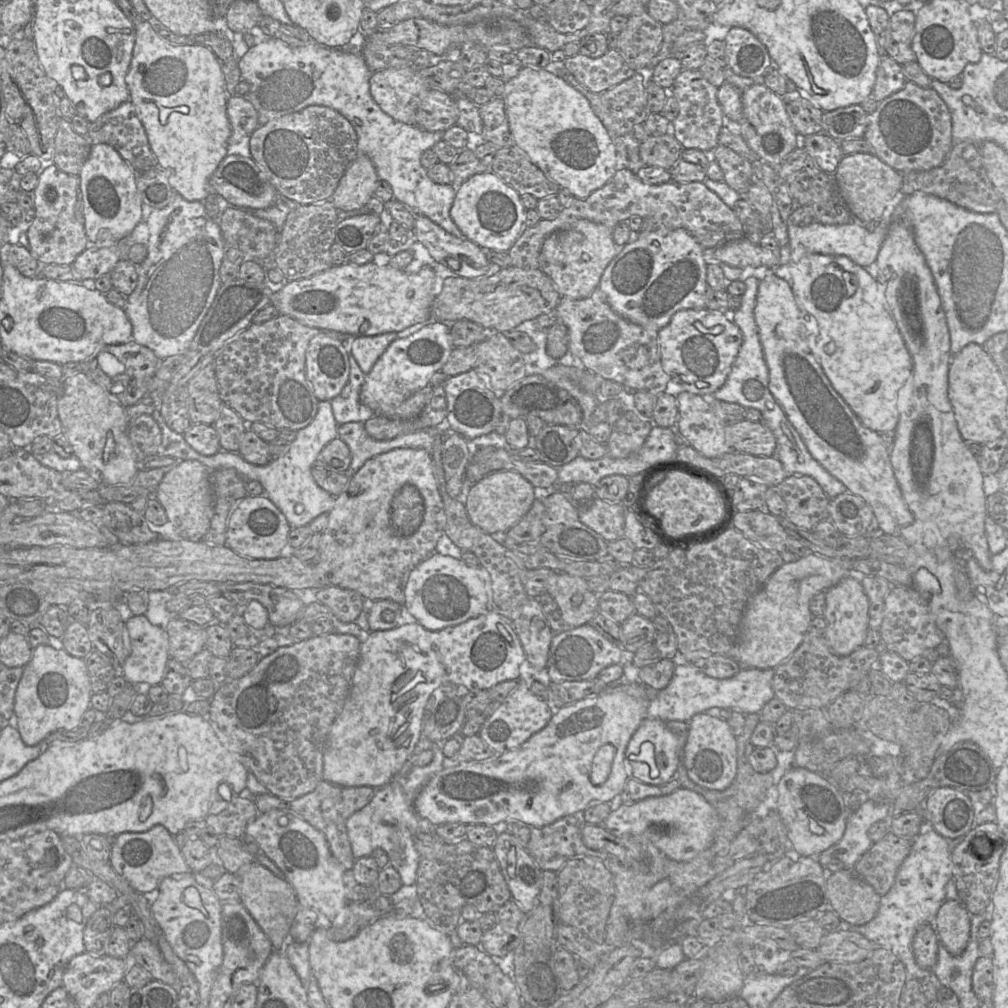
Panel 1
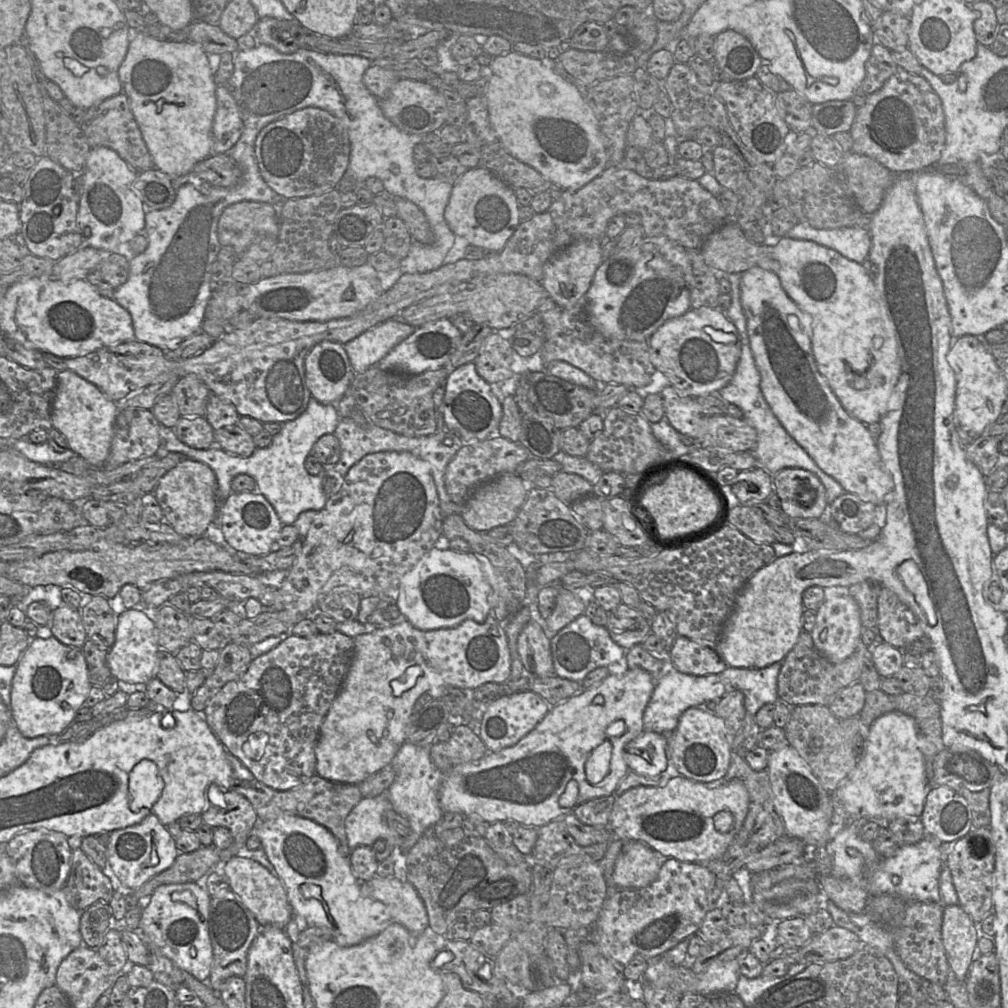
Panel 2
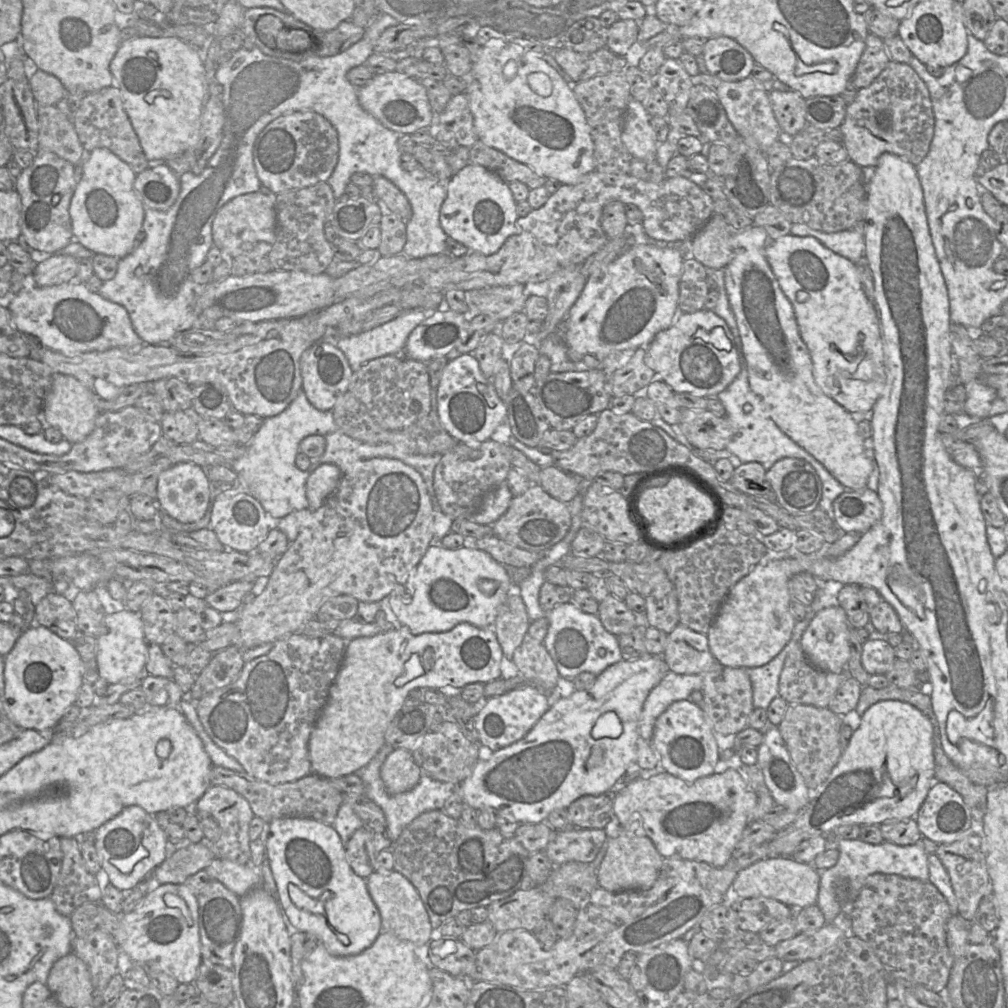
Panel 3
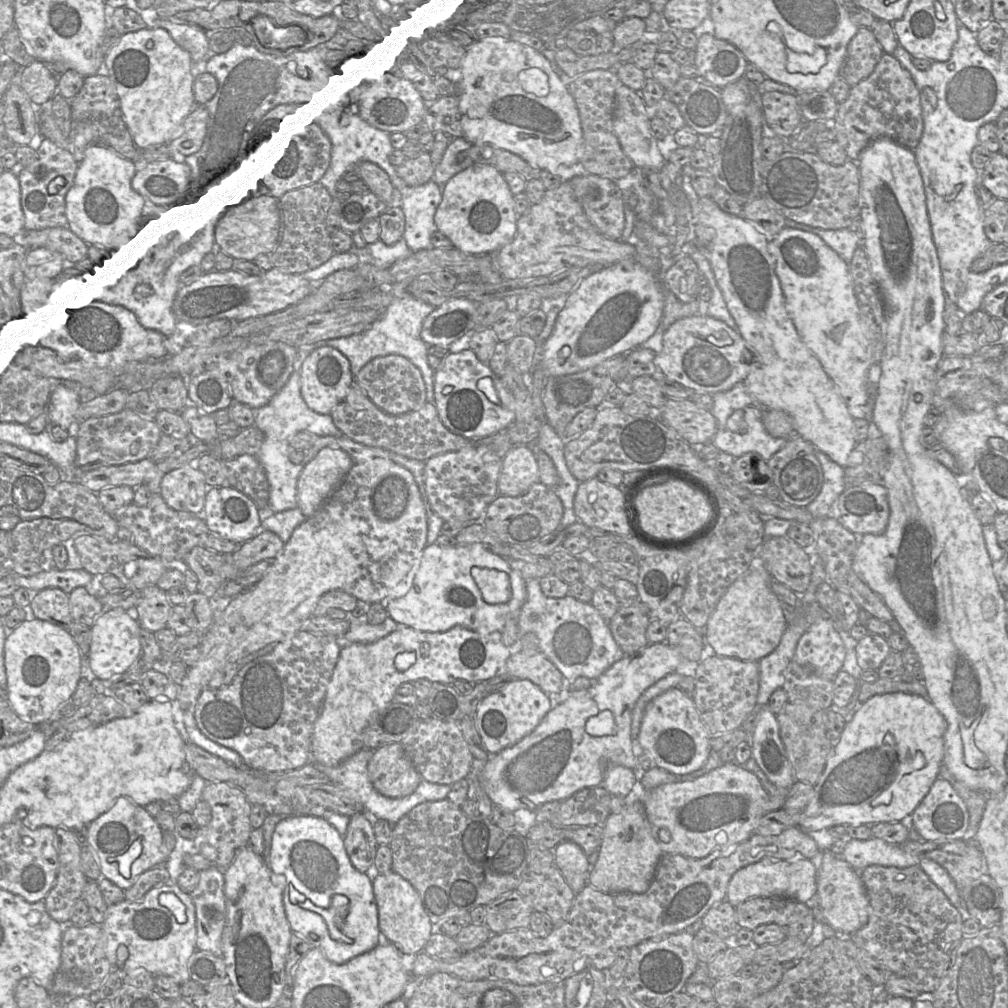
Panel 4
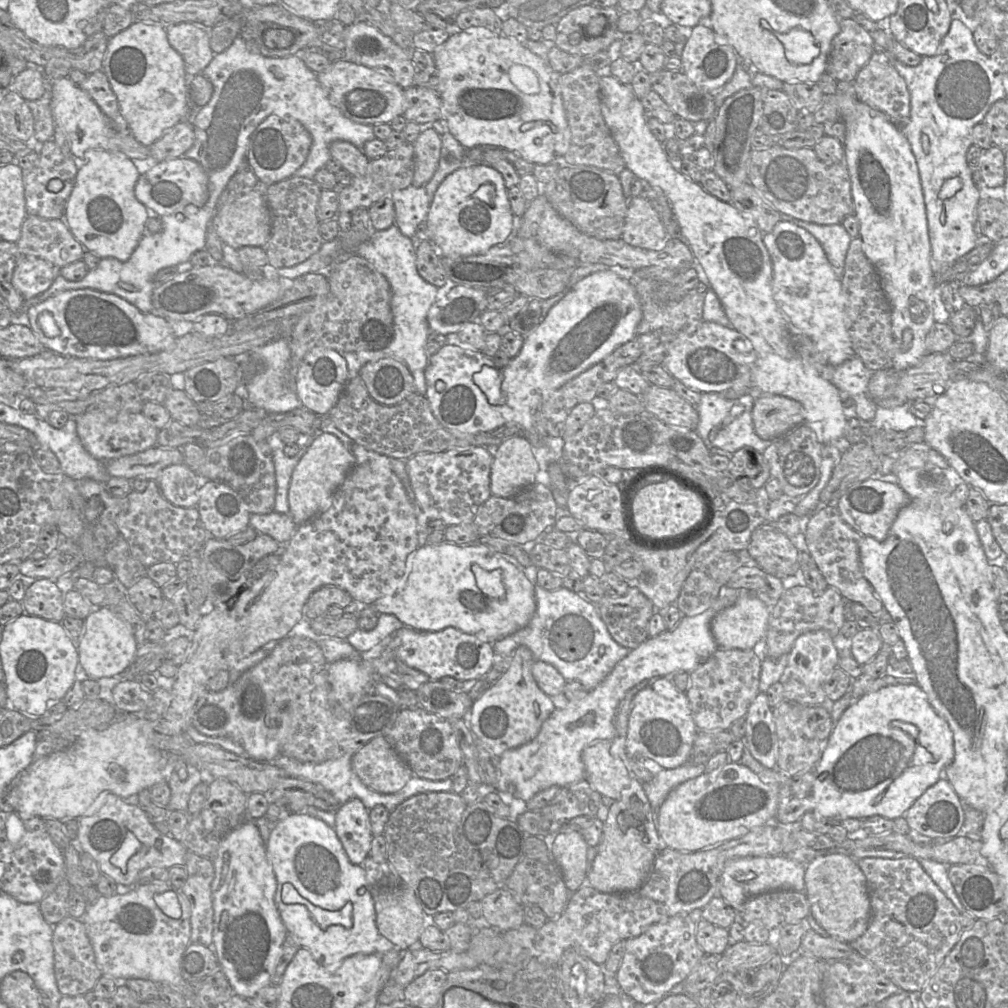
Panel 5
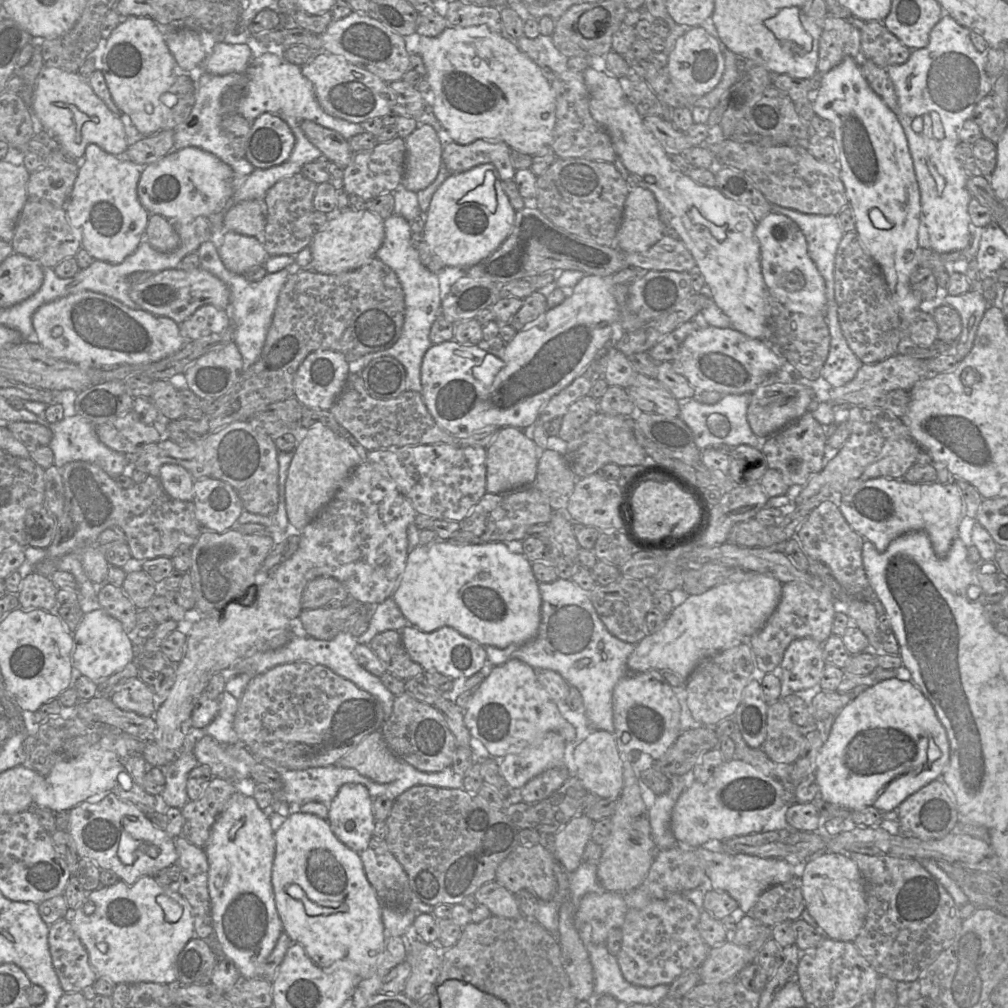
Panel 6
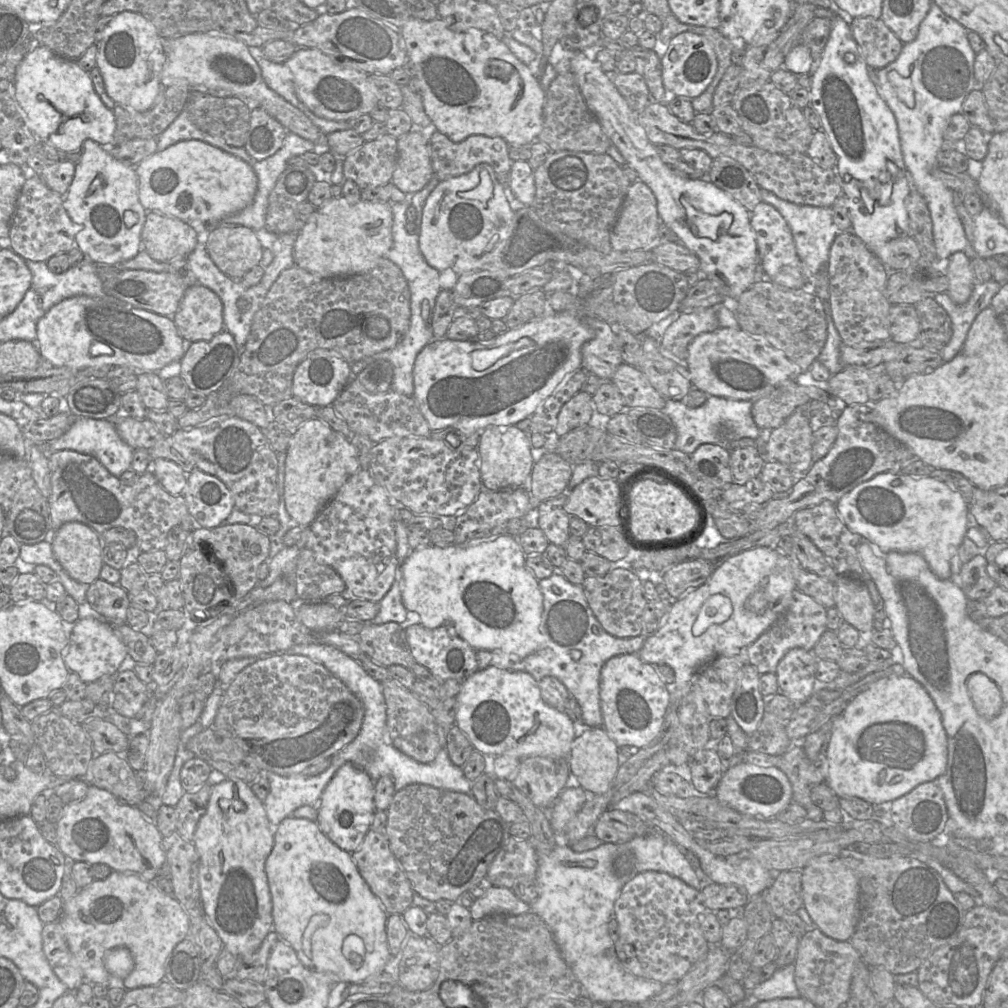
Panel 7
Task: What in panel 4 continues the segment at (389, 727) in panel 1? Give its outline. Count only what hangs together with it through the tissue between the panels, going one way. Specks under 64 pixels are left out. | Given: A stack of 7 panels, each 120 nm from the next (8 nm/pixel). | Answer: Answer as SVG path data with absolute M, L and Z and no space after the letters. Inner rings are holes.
M399 626L373 643L342 643L342 648L326 689L326 695L314 724L311 737L311 762L335 767L361 749L361 734L372 716L390 704L397 688L404 682L426 679L432 683L453 684L457 680L470 683L487 681L498 673L493 634L480 634L455 626L445 632L418 631Z

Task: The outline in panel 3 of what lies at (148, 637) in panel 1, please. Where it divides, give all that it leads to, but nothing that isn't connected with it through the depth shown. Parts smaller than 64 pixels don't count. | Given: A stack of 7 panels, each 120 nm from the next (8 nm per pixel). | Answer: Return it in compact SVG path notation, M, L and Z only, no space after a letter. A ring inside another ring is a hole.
M125 609L120 612L106 614L107 633L96 639L97 666L100 678L109 684L119 683L127 678L141 678L145 673L148 642L144 636L143 621L139 612Z

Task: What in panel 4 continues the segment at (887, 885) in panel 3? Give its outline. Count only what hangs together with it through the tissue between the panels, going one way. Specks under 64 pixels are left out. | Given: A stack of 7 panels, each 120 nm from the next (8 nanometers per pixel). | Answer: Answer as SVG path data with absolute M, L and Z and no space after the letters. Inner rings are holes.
M870 865L860 872L870 903L867 924L850 939L899 977L913 982L921 993L934 992L963 935L962 915L920 866L907 868Z

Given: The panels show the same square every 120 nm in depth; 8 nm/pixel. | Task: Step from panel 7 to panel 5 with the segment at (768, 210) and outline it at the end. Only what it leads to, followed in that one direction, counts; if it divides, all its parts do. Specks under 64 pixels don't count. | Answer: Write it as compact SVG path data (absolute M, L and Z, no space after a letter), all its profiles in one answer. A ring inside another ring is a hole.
M780 220L771 232L764 233L763 242L773 265L773 297L788 320L790 329L809 337L819 352L825 356L830 367L838 366L856 356L845 326L845 306L841 277L838 277L834 272L818 240L805 229L788 221Z

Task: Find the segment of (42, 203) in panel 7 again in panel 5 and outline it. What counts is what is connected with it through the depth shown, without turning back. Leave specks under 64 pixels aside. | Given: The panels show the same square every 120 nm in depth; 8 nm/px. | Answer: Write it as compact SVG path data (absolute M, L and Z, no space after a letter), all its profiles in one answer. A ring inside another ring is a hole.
M27 215L16 245L22 256L45 260L57 269L82 260L85 252L84 247L73 236L64 219L44 219L35 215Z

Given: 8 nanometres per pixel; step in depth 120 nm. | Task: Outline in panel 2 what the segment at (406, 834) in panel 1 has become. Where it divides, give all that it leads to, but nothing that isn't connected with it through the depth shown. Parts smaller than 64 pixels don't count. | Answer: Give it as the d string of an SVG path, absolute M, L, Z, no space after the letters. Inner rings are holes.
M386 793L372 798L362 798L345 819L348 846L353 850L359 846L371 847L377 839L385 839L391 846L400 846L404 837L390 829L385 815L393 810Z

